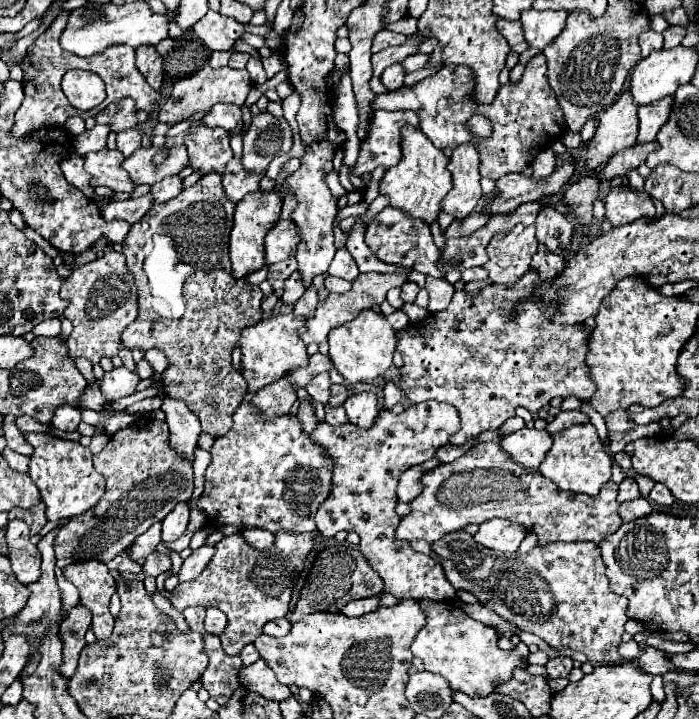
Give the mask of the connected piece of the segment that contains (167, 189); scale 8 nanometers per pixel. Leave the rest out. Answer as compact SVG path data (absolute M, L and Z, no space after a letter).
M179 175L167 177L167 179L163 179L151 187L155 203L165 203L165 201L177 197L181 191L183 191L183 179Z

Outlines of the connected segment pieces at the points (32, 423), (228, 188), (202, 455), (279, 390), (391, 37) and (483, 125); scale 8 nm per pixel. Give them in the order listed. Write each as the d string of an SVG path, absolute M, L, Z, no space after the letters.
M27 415L23 417L17 417L17 427L23 431L23 433L29 433L29 431L41 431L41 433L49 433L51 431L51 425L43 425Z
M233 157L223 173L223 189L227 193L227 197L233 203L239 203L247 193L253 193L259 189L259 181L263 179L263 173L251 173L247 169L243 169L239 157Z
M199 447L194 451L194 486L192 494L193 499L198 499L204 490L204 474L211 462L211 454L209 451L199 450Z
M287 379L271 383L271 387L263 387L263 391L257 391L253 397L253 403L267 415L267 419L277 419L279 415L287 415L295 401L297 401L297 391Z
M379 31L373 37L373 53L379 53L379 51L391 47L391 45L399 45L399 43L403 43L403 39L407 39L407 37L393 33L393 31Z
M473 115L469 121L467 121L467 127L469 127L469 131L473 133L473 137L477 137L477 139L485 139L485 137L489 137L491 135L491 121L487 119L487 117L483 117L483 115Z

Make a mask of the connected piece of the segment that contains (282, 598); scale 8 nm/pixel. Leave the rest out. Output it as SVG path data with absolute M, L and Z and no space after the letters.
M277 531L275 543L269 549L251 547L239 533L227 535L215 545L215 555L207 569L195 581L179 583L171 591L169 601L177 611L191 605L221 609L227 615L227 627L219 635L221 645L227 655L239 655L247 643L253 643L261 635L265 623L289 613L295 577L303 571L313 545L311 533Z

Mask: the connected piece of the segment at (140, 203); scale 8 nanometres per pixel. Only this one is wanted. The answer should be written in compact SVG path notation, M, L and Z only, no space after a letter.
M147 193L143 197L137 197L137 199L127 199L127 201L115 201L115 203L109 203L105 209L103 209L103 217L107 221L111 219L123 219L127 223L137 223L153 205L153 197Z

